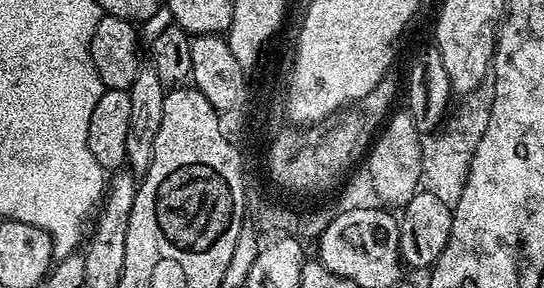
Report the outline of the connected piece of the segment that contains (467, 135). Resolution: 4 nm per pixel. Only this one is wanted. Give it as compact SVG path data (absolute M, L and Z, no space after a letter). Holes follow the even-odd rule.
M469 94L460 102L460 110L455 114L450 124L445 125L444 131L436 139L428 136L423 139L423 170L420 172L420 187L423 192L432 192L438 198L455 202L460 200L463 190L463 177L468 176L470 162L473 160L474 150L489 126L491 97L484 94ZM450 160L461 160L460 165L448 164Z

